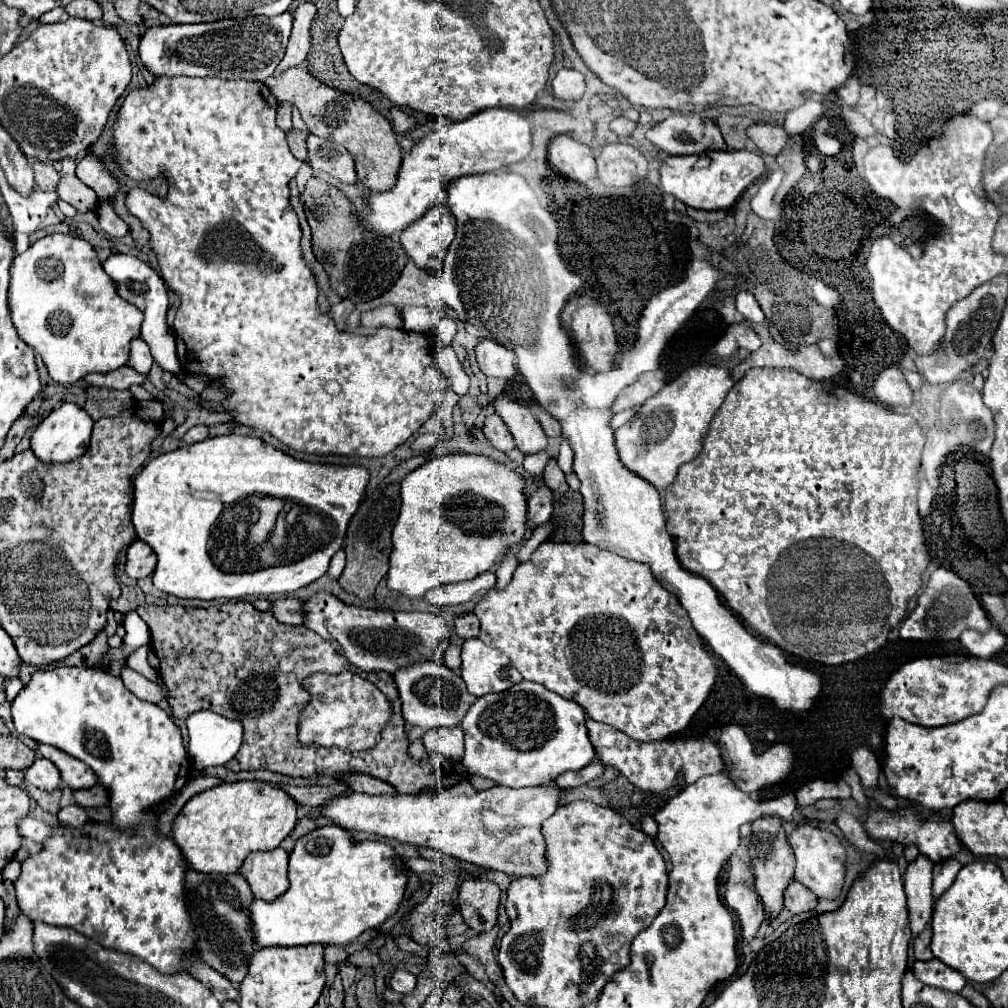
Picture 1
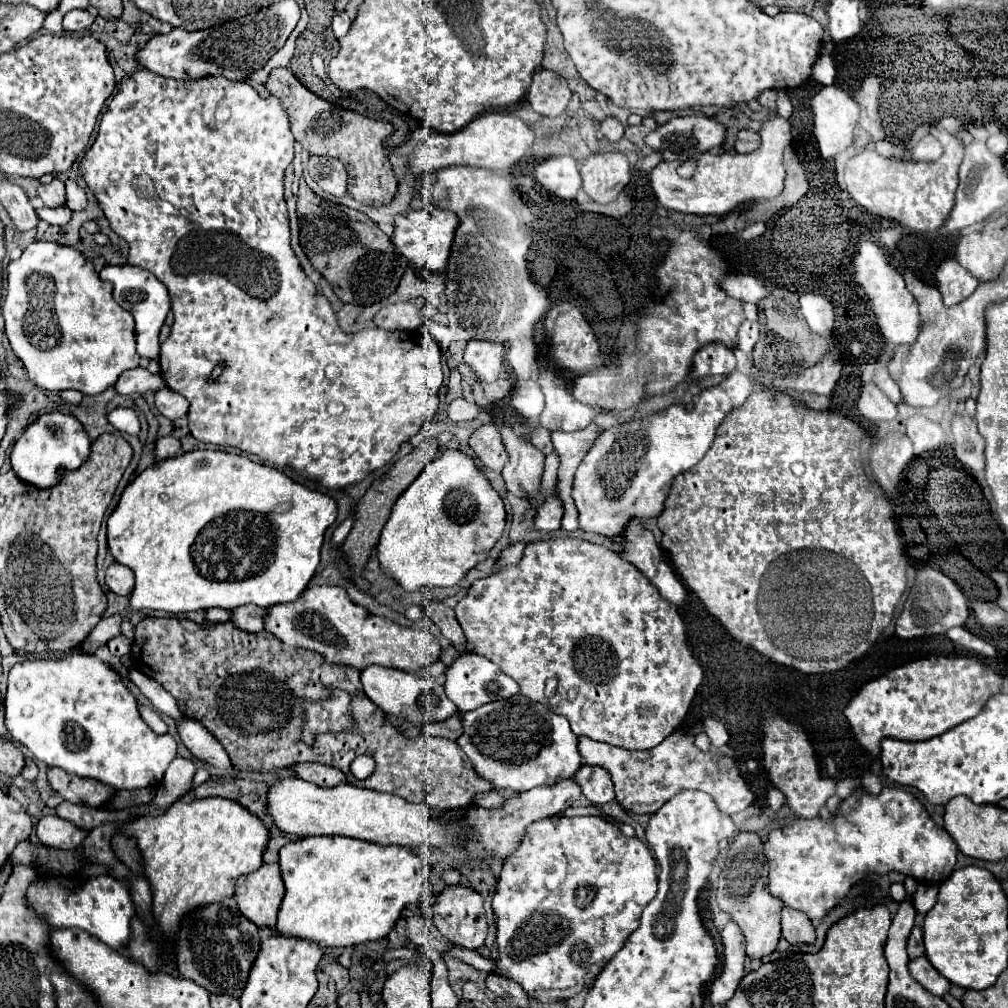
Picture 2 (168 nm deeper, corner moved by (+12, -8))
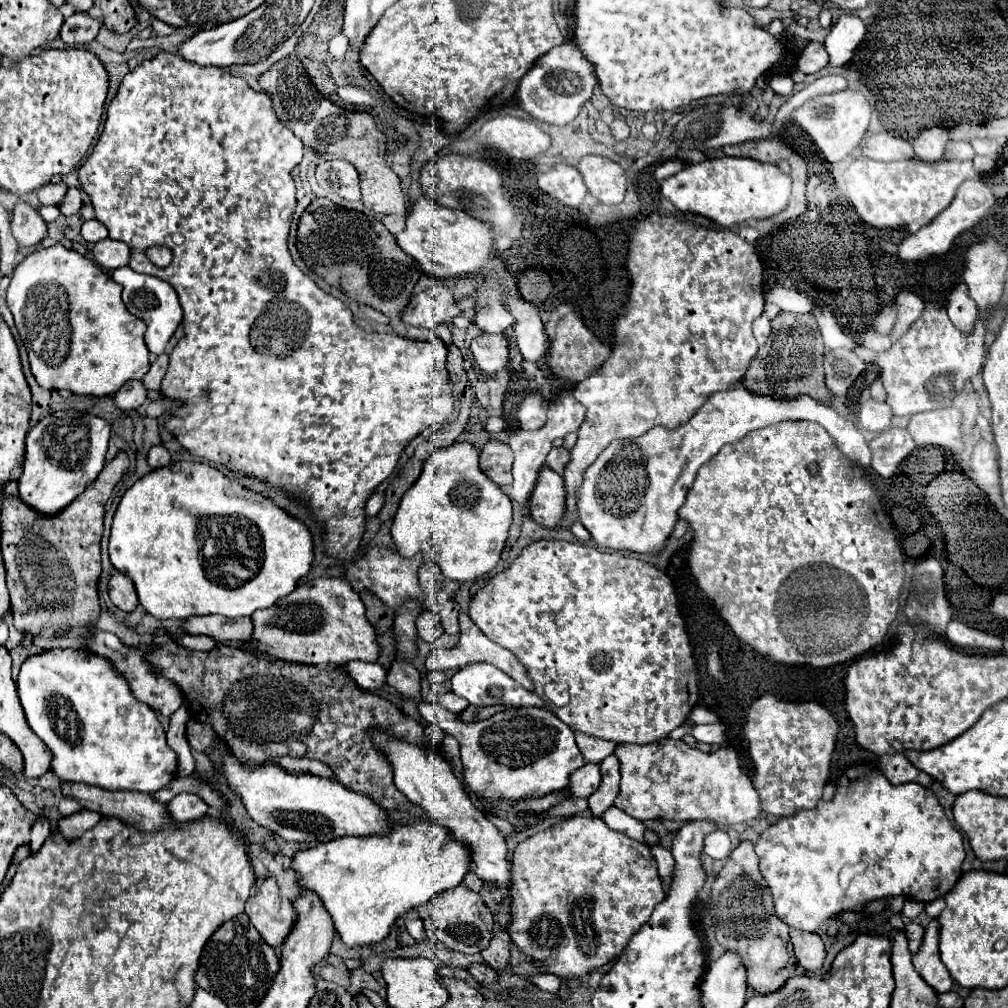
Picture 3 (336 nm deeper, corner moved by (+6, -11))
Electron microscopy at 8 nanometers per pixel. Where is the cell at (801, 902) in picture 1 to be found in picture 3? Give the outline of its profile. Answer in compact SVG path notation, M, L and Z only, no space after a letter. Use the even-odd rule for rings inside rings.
M792 929L790 939L792 939L792 947L794 947L794 955L796 955L798 963L806 971L818 971L824 963L824 957L826 957L824 943L822 943L820 935L810 933L810 931Z

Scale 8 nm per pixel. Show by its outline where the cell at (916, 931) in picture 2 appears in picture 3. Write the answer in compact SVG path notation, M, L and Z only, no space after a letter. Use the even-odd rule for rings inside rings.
M908 923L908 925L904 927L904 935L906 935L906 939L908 939L910 951L916 953L918 947L920 947L920 943L922 943L922 937L924 937L922 925L918 925L918 923Z

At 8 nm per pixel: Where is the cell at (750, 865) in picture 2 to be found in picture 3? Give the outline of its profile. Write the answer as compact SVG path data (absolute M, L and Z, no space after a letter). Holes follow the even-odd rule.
M750 841L740 843L730 853L730 859L712 885L712 903L716 903L716 939L726 951L740 955L746 967L746 983L758 995L780 991L780 987L784 987L784 983L794 975L796 969L788 925L782 923L780 917L776 917L770 893L766 889L768 887L758 871L758 857Z

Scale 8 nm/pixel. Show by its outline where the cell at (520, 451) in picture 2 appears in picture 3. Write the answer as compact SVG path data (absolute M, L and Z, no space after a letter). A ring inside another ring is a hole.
M544 467L530 497L532 519L546 529L558 529L564 521L564 499L564 479L552 469Z

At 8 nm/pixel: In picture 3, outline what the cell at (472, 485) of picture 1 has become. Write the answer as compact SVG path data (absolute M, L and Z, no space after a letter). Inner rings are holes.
M456 441L446 449L438 449L426 461L420 479L414 487L402 497L398 513L392 523L392 539L396 549L404 557L414 557L418 551L424 551L424 559L436 561L444 577L454 581L470 581L486 575L500 561L504 541L508 537L508 527L512 523L512 501L508 495L490 481L478 467L478 451L468 441Z

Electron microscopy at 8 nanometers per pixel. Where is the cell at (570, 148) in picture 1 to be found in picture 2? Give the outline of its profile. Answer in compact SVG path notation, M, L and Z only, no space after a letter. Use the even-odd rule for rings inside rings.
M556 156L542 160L534 168L534 178L550 194L556 194L564 200L572 200L582 184L578 164L572 156Z

